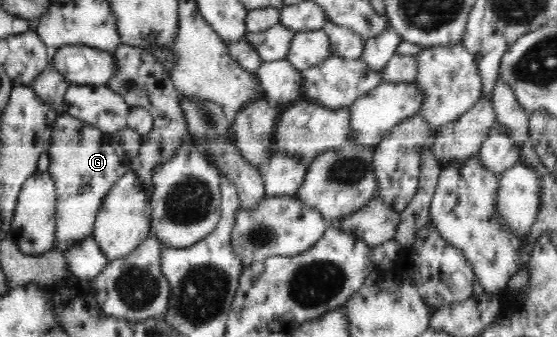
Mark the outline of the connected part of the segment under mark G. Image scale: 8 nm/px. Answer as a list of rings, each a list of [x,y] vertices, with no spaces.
[[[65,112],[55,118],[50,146],[48,174],[54,180],[57,196],[54,249],[63,251],[83,237],[92,236],[94,221],[106,193],[130,170],[119,134],[102,132]]]

